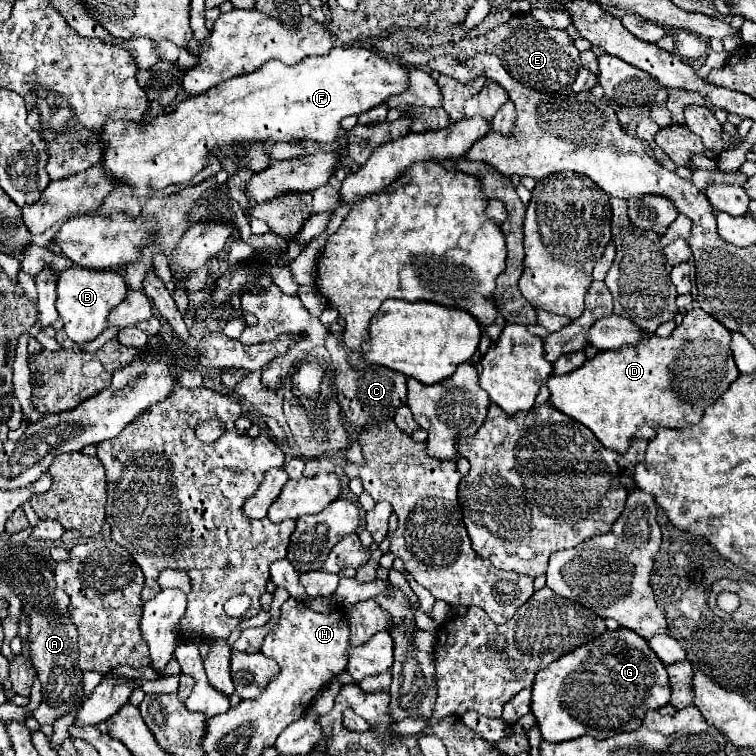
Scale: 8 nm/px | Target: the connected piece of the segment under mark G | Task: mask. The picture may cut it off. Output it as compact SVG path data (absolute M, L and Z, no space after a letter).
M622 627L620 631L606 631L596 641L590 641L578 647L576 651L562 655L546 669L538 671L532 685L530 711L536 717L536 725L542 733L542 739L550 743L562 743L578 739L582 735L608 739L626 731L634 731L640 727L646 711L658 709L668 701L670 701L670 687L664 663L648 647L648 641L644 641L634 631Z

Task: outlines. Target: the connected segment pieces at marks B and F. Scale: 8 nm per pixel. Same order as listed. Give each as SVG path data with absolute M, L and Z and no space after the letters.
M80 267L64 269L58 275L58 301L56 309L64 319L64 331L74 343L96 339L108 327L108 313L124 301L128 285L118 271L88 271Z
M336 45L328 55L306 57L298 65L288 67L280 61L268 61L252 73L244 73L222 81L220 85L188 97L178 103L168 115L156 117L148 125L130 121L106 121L100 139L104 141L102 163L104 169L112 171L118 183L132 185L136 197L148 197L154 189L164 189L172 183L190 181L198 171L204 169L210 149L222 145L234 145L244 141L272 141L272 143L292 143L298 139L334 143L340 133L340 121L348 115L360 115L376 105L384 105L390 95L400 95L408 89L408 73L402 65L390 63L388 59L376 55L372 49L362 45Z

